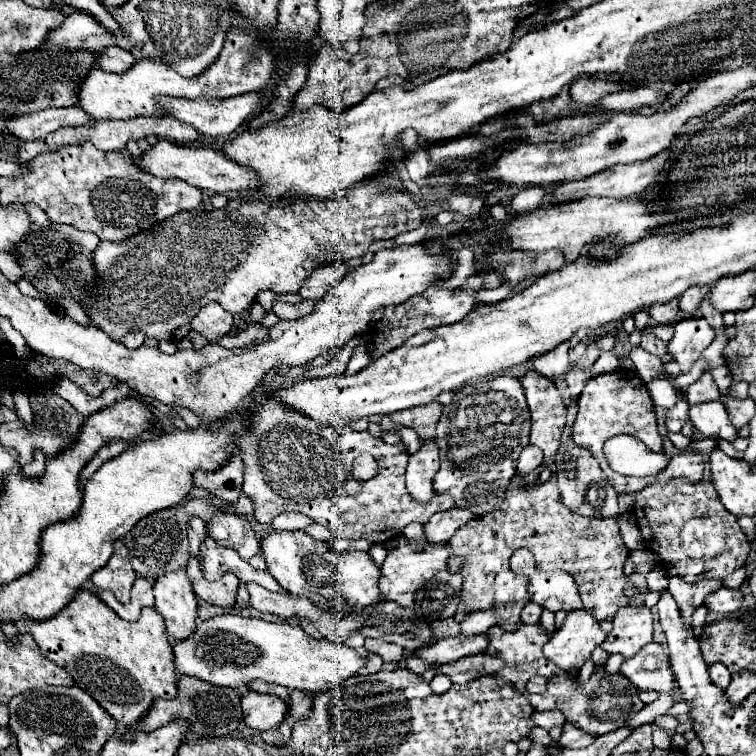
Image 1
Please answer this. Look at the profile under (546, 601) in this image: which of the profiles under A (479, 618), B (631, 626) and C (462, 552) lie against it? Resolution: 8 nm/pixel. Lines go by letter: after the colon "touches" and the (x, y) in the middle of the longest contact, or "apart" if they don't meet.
A: apart
B: apart
C: touches (572, 579)

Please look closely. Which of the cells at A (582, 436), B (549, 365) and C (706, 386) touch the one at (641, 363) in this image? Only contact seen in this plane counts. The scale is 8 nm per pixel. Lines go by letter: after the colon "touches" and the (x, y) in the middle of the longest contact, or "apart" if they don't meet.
A: touches (638, 375)
B: apart
C: apart

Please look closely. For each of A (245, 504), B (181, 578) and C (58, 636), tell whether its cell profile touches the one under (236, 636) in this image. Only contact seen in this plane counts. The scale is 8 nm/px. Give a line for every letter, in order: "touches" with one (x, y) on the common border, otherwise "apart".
A: apart
B: touches (187, 637)
C: touches (174, 658)

